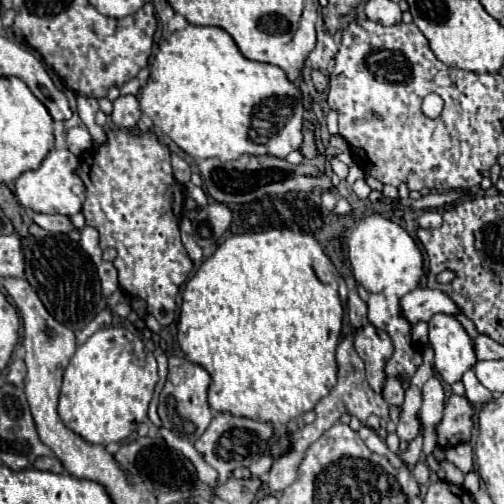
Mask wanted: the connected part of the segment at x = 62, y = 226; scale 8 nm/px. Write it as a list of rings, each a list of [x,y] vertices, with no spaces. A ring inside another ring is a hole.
[[[38,213],[38,215],[34,215],[34,219],[32,219],[36,225],[40,225],[42,229],[46,229],[46,231],[52,231],[52,233],[70,233],[70,231],[74,231],[74,225],[72,225],[72,221],[70,221],[70,217],[66,217],[66,215],[42,215],[42,213]]]

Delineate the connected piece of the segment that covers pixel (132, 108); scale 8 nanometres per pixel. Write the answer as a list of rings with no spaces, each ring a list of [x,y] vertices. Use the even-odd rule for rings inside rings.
[[[126,95],[126,97],[118,97],[114,101],[114,111],[110,117],[116,127],[132,129],[132,127],[136,127],[140,115],[142,115],[142,111],[140,111],[138,99],[134,95]]]

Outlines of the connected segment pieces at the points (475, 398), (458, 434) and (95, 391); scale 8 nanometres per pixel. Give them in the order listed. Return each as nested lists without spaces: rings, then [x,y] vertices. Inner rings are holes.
[[[472,369],[464,373],[462,383],[464,383],[464,387],[466,387],[466,397],[468,397],[472,403],[484,405],[486,401],[490,401],[492,393],[490,393],[490,391],[488,391],[488,389],[486,389],[478,379],[476,379],[476,375],[474,375]]]
[[[452,395],[444,407],[444,419],[438,425],[438,447],[450,449],[458,443],[468,443],[474,425],[474,407],[466,397]]]
[[[106,327],[94,333],[84,345],[80,345],[64,371],[58,415],[68,429],[78,433],[84,441],[96,445],[108,445],[110,441],[122,441],[130,437],[148,415],[148,405],[158,383],[158,365],[152,351],[146,349],[142,339],[122,327]]]

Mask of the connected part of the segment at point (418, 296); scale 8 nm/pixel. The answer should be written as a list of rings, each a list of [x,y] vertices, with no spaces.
[[[414,289],[408,295],[404,295],[400,303],[404,307],[404,317],[410,323],[430,321],[430,317],[436,313],[460,315],[458,305],[438,289]]]

